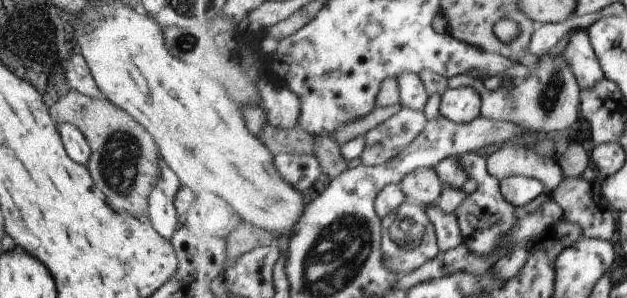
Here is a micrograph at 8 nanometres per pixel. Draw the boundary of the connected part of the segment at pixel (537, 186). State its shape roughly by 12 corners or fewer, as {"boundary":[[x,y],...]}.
{"boundary":[[513,176],[501,181],[503,197],[526,206],[545,192],[536,177]]}

